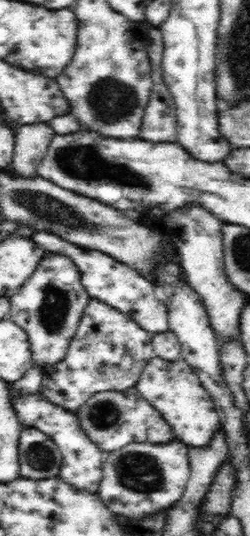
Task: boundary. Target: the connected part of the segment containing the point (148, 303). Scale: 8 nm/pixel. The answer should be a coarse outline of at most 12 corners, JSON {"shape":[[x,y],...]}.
{"shape":[[36,231],[45,253],[74,262],[90,299],[169,330],[153,282],[98,250]]}

